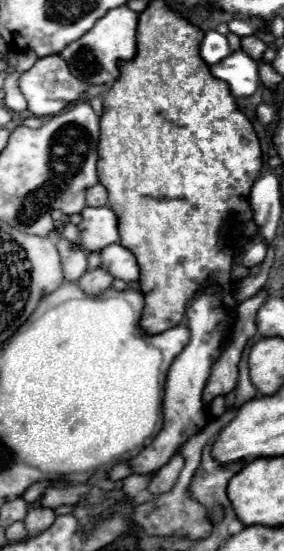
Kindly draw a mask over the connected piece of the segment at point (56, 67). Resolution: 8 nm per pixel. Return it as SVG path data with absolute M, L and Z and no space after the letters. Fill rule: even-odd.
M48 55L38 59L32 69L28 69L26 73L20 75L18 79L18 89L24 95L24 99L28 101L28 111L38 115L38 117L46 117L46 115L56 115L60 113L68 103L80 99L80 95L86 89L86 83L80 83L66 67L64 59L60 59L60 55Z

